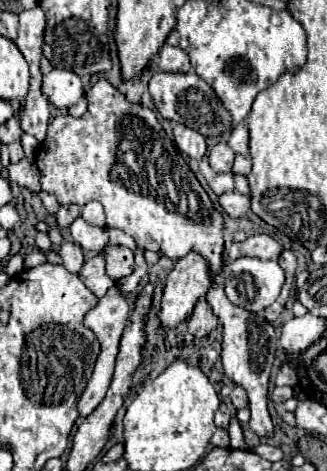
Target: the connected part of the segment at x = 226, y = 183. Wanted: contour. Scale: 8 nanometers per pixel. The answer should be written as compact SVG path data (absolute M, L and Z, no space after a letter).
M220 173L216 175L212 181L210 181L210 189L216 193L216 195L222 195L226 191L232 191L234 189L234 175L232 173Z

